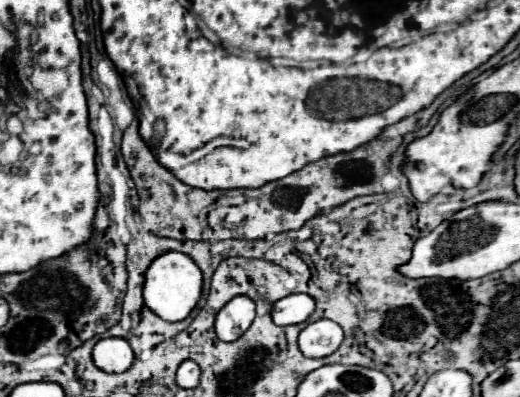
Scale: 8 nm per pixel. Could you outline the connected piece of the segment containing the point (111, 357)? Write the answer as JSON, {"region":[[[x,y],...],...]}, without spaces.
{"region":[[[108,337],[108,339],[100,339],[94,345],[92,361],[98,369],[102,369],[106,373],[122,373],[132,365],[134,353],[132,353],[130,345],[126,343],[126,339]]]}

